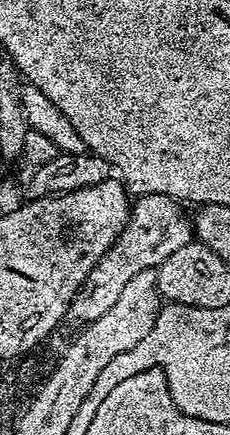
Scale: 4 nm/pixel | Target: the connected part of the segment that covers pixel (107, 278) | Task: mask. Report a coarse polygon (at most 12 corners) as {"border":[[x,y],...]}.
{"border":[[164,194],[134,199],[126,226],[90,270],[64,327],[109,311],[125,284],[194,241]]}

